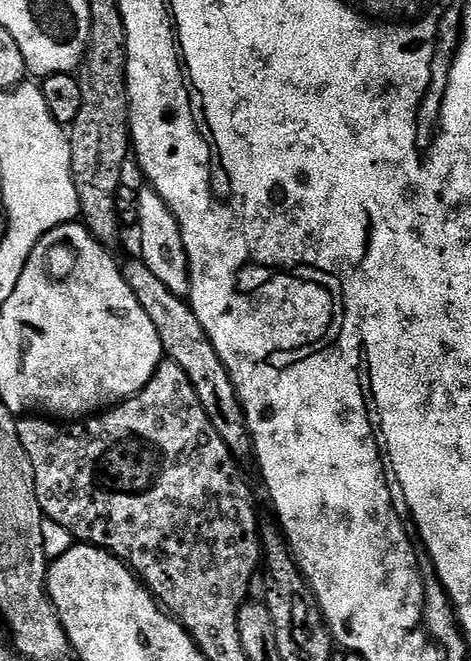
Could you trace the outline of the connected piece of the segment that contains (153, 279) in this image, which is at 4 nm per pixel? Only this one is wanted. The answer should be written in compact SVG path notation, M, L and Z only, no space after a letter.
M142 259L123 261L122 271L126 286L130 286L130 290L134 290L134 298L138 298L138 306L146 310L150 322L154 322L154 330L158 330L165 357L186 370L186 378L190 378L190 386L194 386L194 394L198 394L198 402L202 402L202 410L206 410L206 418L210 418L222 442L226 442L226 446L237 457L249 455L252 452L252 435L240 406L240 399L228 371L208 340L202 322L198 322L191 303L183 296L176 296L170 286L165 286Z

